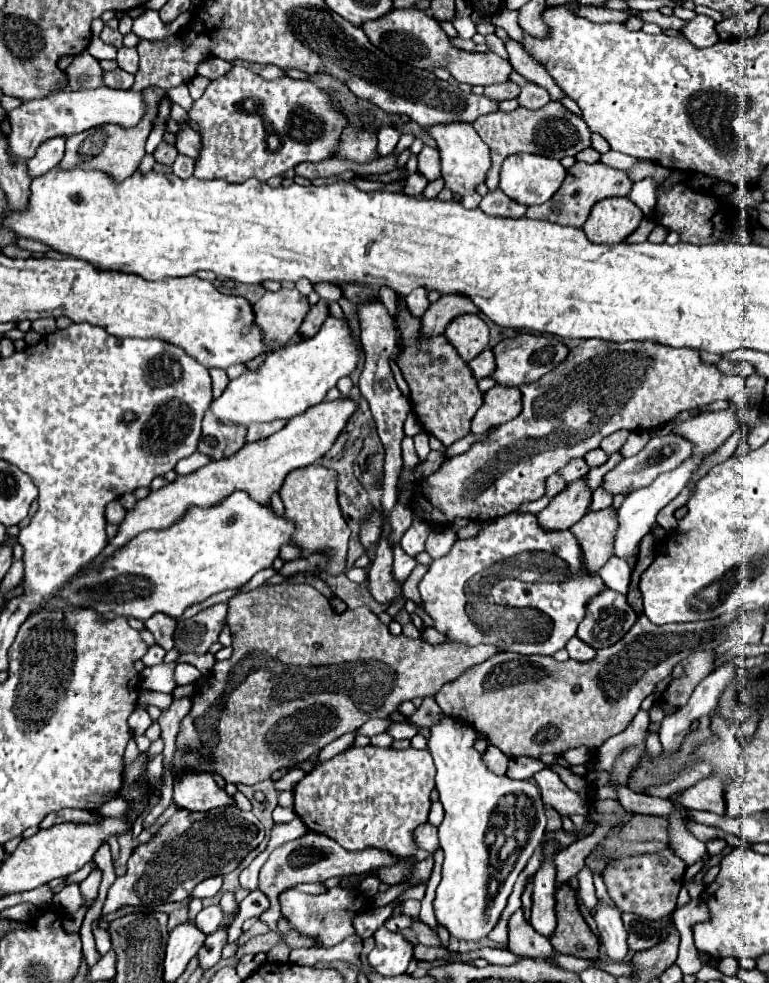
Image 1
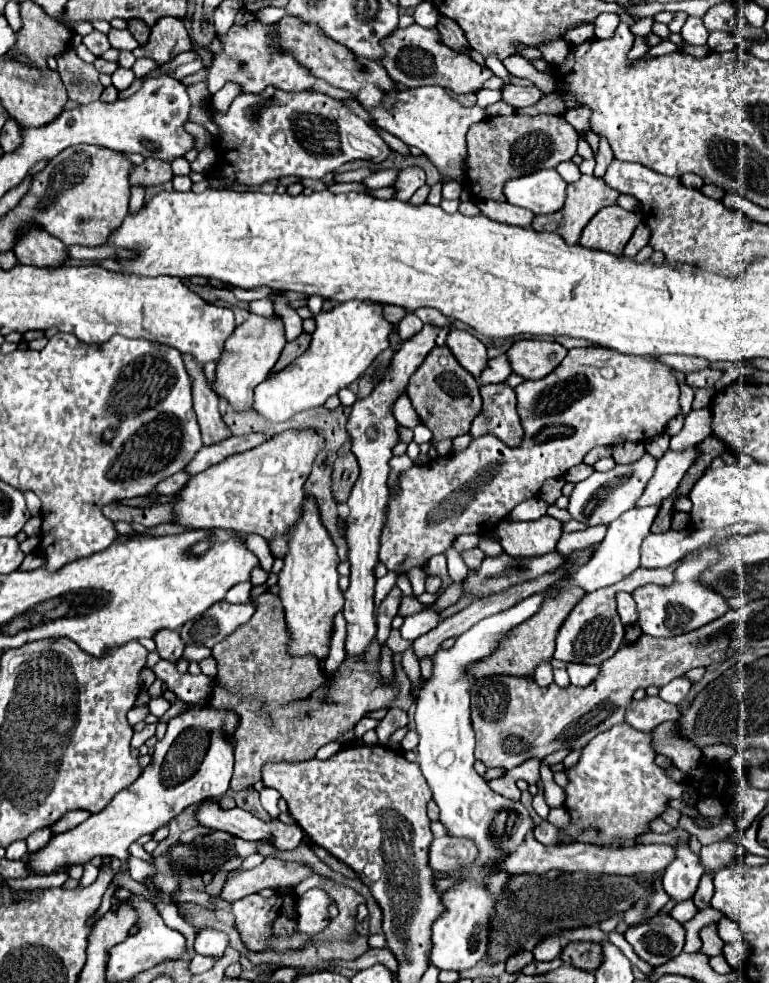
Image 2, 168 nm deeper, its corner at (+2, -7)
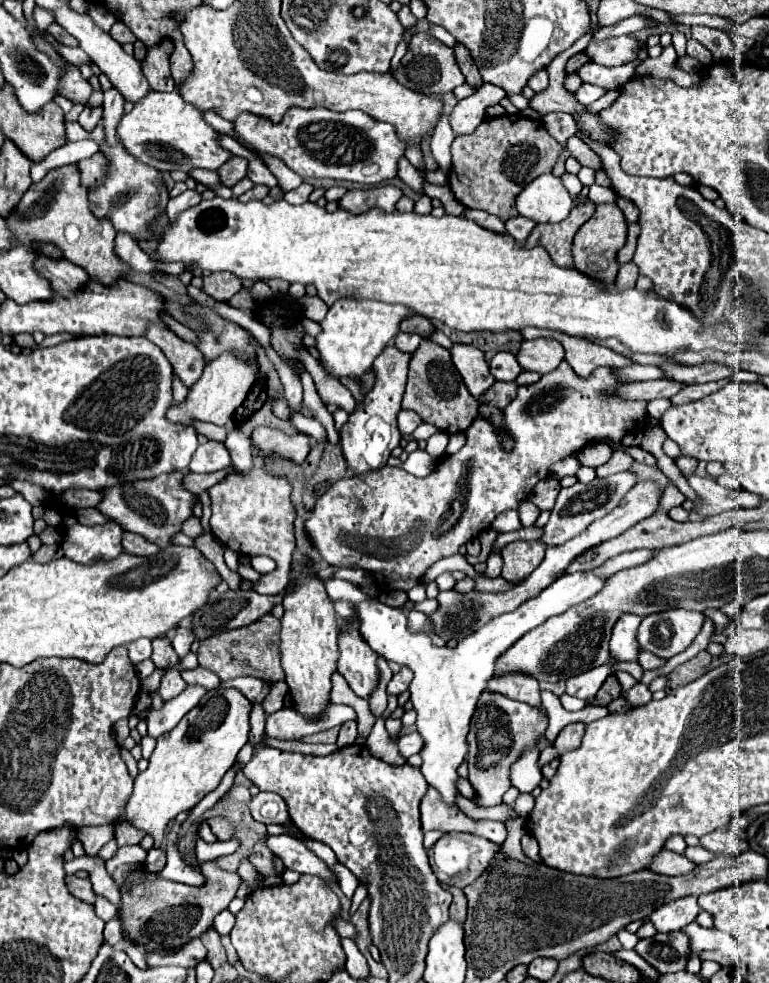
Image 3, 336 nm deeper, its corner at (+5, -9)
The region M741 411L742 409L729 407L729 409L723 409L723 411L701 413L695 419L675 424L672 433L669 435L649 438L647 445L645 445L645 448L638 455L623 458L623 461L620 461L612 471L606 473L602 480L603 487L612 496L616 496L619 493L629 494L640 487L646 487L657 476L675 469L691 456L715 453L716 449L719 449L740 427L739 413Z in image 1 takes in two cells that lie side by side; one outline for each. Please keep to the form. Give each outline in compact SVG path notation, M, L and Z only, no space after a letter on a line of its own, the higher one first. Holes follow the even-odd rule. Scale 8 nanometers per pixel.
M723 409L701 413L695 419L675 424L673 433L683 435L695 444L692 456L715 453L740 427L739 413L742 409Z
M673 432L669 435L649 438L647 445L638 455L623 458L623 461L620 461L612 471L606 473L602 485L612 496L619 493L632 493L640 487L646 487L662 473L671 471L681 465L683 461L692 456L694 447L695 444L692 441Z

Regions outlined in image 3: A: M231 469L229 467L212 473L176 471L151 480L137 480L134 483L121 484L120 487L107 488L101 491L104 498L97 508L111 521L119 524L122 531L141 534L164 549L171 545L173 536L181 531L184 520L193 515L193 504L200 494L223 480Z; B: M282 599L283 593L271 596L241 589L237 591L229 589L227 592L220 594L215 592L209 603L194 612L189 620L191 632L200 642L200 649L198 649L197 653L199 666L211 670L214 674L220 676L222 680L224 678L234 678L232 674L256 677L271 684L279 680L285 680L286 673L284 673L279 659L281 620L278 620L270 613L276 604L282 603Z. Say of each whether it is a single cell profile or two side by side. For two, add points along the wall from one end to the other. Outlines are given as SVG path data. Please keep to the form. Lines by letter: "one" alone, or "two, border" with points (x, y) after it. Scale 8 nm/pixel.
A: two, border (186, 472), (182, 476), (181, 484), (186, 490), (191, 491), (197, 497)
B: two, border (269, 613), (264, 613), (247, 625), (210, 635), (200, 642)

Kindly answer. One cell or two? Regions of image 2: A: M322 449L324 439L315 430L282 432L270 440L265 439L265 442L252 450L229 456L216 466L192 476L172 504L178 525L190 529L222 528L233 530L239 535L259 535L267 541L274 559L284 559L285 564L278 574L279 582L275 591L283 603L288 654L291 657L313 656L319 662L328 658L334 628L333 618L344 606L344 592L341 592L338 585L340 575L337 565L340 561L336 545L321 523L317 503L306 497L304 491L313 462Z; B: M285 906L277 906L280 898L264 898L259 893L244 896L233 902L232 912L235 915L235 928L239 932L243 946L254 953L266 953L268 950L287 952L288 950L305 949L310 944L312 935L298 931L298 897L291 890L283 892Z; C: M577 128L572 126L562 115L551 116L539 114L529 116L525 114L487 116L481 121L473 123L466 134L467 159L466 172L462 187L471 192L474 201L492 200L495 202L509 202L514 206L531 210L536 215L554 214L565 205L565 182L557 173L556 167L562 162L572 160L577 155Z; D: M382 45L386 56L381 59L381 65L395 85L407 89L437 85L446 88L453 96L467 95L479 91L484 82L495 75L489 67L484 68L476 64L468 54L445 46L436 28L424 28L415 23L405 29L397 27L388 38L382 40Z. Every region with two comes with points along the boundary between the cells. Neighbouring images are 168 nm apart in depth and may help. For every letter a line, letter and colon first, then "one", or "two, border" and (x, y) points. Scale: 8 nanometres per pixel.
A: two, border (306, 497), (301, 506), (300, 516), (289, 531), (288, 549), (284, 559)
B: one
C: two, border (555, 169), (540, 168), (531, 173), (510, 178), (503, 186), (506, 200)
D: one

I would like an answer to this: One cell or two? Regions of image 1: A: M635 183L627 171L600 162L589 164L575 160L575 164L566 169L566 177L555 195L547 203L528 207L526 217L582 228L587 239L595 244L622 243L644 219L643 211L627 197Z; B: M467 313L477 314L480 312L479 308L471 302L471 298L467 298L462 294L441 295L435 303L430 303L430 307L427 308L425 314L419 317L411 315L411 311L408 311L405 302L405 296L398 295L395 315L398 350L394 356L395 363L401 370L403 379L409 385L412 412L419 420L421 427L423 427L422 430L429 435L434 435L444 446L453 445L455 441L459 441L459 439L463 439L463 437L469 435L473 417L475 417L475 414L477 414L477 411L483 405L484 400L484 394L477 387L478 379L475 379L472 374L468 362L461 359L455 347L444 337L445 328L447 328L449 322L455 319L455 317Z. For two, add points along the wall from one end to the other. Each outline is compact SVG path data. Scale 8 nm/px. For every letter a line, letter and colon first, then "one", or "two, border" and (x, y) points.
A: two, border (626, 196), (608, 196), (599, 200), (590, 209), (582, 227)
B: two, border (422, 316), (421, 333), (424, 336), (443, 334)

